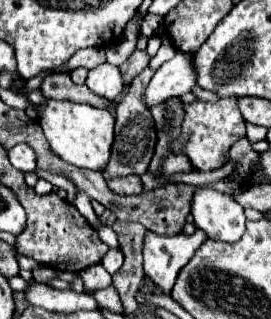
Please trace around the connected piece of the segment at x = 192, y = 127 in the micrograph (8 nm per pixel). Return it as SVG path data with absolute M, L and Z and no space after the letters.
M234 97L220 99L218 103L194 101L194 103L186 105L186 115L184 115L184 123L182 123L182 137L172 143L172 151L186 153L196 171L212 171L212 169L222 167L226 151L242 135L246 135L244 119L240 115L240 109L238 109Z

